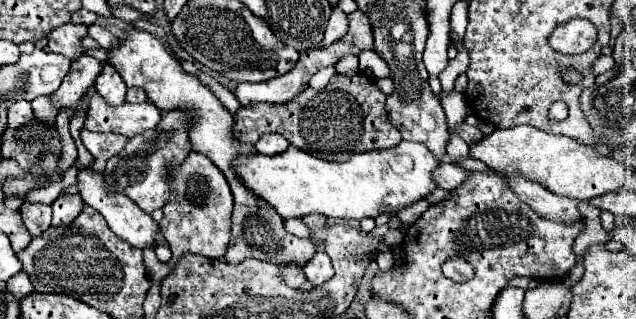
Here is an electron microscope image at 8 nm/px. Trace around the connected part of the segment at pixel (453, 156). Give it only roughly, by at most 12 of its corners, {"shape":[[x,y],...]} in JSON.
{"shape":[[450,133],[448,159],[454,165],[468,157],[468,143]]}

